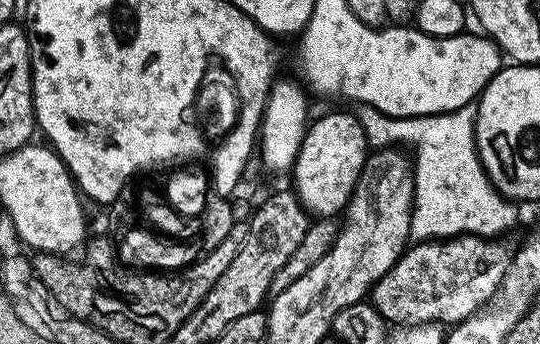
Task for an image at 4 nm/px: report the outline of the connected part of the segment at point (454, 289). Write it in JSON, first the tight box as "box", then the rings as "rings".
{"box":[368,234,512,327],"rings":[[[459,234],[456,238],[448,238],[445,240],[418,240],[415,241],[413,245],[402,251],[402,254],[398,257],[398,263],[374,285],[374,289],[371,290],[368,295],[369,301],[372,303],[374,309],[378,311],[378,315],[395,327],[419,326],[425,322],[437,322],[439,324],[447,324],[446,322],[450,322],[449,324],[460,324],[465,318],[475,317],[475,315],[481,311],[478,310],[481,306],[486,306],[493,300],[494,293],[501,288],[502,281],[506,278],[506,269],[508,269],[509,266],[511,269],[512,266],[512,254],[506,251],[506,246],[502,243],[502,240],[479,238],[477,234]]]}

